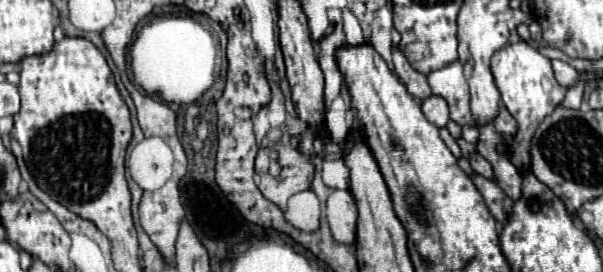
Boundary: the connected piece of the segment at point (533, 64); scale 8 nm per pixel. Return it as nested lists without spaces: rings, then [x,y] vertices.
[[[517,41],[517,43],[509,43],[509,45],[501,47],[491,57],[491,71],[495,77],[495,85],[501,93],[503,105],[517,121],[517,133],[513,137],[515,143],[511,143],[511,147],[509,147],[509,157],[519,171],[525,171],[525,169],[529,169],[529,163],[531,163],[529,149],[531,149],[533,133],[537,131],[541,121],[549,113],[553,113],[555,107],[563,101],[563,95],[567,89],[555,81],[551,61],[539,53],[537,45],[525,43],[525,41]]]

